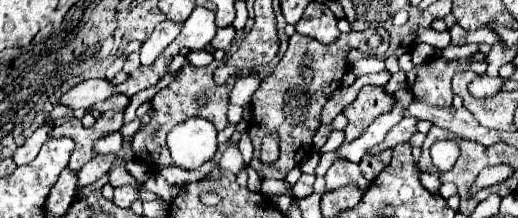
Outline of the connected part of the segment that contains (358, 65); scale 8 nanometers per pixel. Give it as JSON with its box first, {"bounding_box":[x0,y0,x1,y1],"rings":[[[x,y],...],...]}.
{"bounding_box":[351,56,385,76],"rings":[[[365,56],[365,58],[361,58],[361,60],[357,60],[357,62],[351,64],[351,72],[355,76],[375,74],[375,72],[381,72],[381,70],[385,70],[385,64],[383,64],[383,60],[375,58],[375,56]]]}

